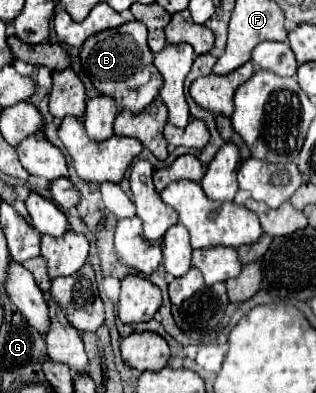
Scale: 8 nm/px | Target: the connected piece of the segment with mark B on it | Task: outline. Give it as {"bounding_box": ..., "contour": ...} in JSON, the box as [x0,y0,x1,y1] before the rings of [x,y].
{"bounding_box":[81,21,163,113],"contour":[[[139,21],[101,31],[85,41],[81,49],[81,65],[99,93],[113,97],[131,113],[141,113],[163,87],[163,77],[153,65],[153,53],[147,45],[147,29]]]}

